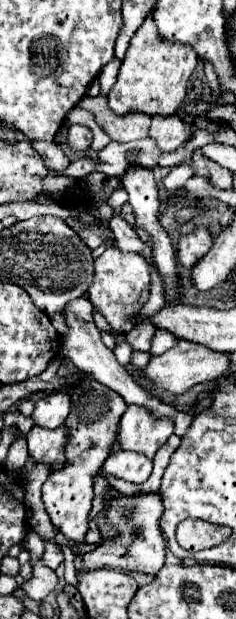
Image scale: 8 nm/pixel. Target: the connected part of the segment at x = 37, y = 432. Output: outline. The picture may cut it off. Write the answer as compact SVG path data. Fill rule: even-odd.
M34 426L28 434L28 454L34 462L40 464L62 464L64 462L64 442L66 442L66 428L46 430L40 426Z

